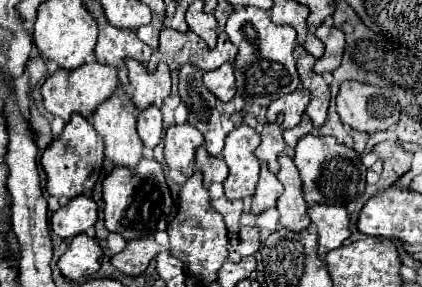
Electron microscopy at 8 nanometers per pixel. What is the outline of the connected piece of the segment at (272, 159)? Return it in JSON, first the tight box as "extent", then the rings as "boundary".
{"extent":[255,124,285,174],"boundary":[[[265,124],[263,132],[261,132],[261,144],[255,150],[255,156],[263,162],[269,164],[269,170],[273,174],[279,172],[279,162],[277,156],[285,150],[285,142],[283,142],[283,130],[279,124]]]}

